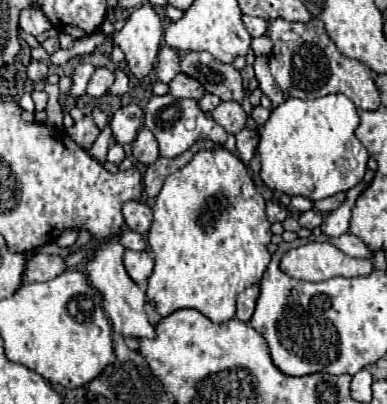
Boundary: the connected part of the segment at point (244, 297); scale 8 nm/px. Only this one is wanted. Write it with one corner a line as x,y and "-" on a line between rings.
253,284
249,288
245,288
239,296
237,296
237,318
241,322
249,322
251,316
253,316
253,310
255,310
255,302
257,302
257,296
259,296
259,284

